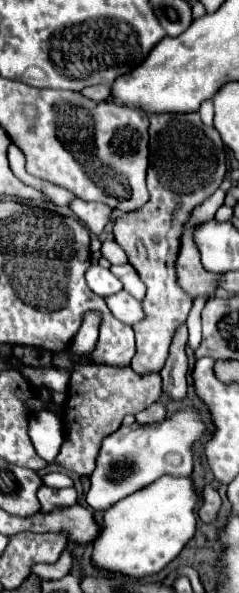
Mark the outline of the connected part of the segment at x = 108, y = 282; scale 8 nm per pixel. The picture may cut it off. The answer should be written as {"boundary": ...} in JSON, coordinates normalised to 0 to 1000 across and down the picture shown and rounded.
{"boundary":[[[389,444],[372,450],[372,457],[356,460],[356,470],[364,470],[364,481],[389,494],[406,494],[414,501],[448,501],[448,497],[473,497],[490,491],[506,491],[506,477],[498,470],[439,450],[423,450],[414,444]]]}

